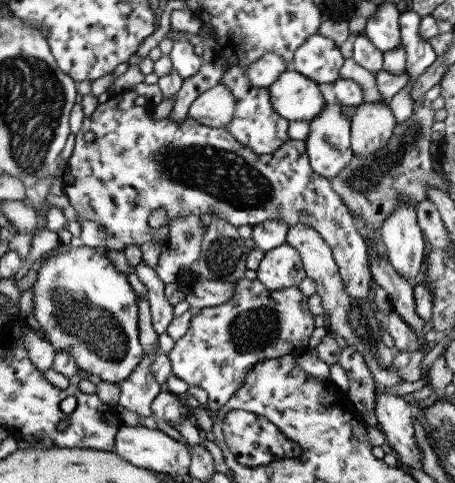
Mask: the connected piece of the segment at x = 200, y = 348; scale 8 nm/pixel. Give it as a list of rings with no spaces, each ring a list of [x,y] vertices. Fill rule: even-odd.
[[[242,278],[233,283],[231,297],[222,304],[198,309],[189,319],[189,327],[184,335],[174,342],[168,352],[171,374],[184,381],[187,386],[198,386],[207,394],[206,409],[215,411],[223,407],[230,395],[241,385],[245,374],[256,364],[271,358],[296,354],[306,348],[306,342],[314,325],[306,300],[298,287],[268,290],[258,279]]]

